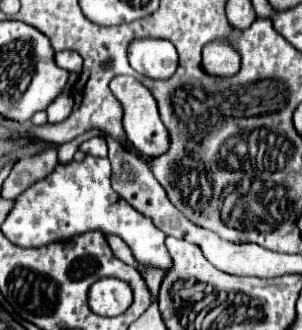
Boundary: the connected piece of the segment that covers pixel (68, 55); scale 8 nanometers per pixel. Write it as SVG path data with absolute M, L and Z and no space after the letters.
M64 50L64 52L56 52L54 56L56 64L66 68L68 72L80 72L82 68L82 58L72 50Z

